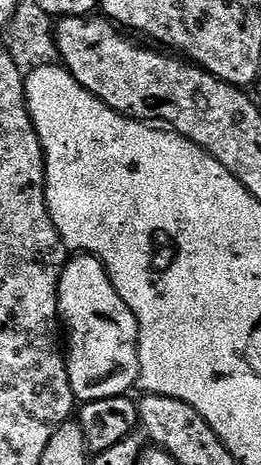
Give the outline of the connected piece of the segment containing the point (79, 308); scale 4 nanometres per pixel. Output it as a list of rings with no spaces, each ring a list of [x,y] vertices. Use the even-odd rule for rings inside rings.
[[[83,252],[69,257],[60,277],[60,316],[66,331],[70,388],[77,403],[119,398],[140,380],[140,329],[118,296],[104,263]]]

